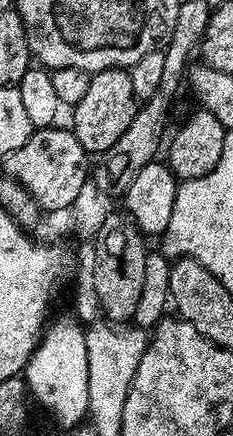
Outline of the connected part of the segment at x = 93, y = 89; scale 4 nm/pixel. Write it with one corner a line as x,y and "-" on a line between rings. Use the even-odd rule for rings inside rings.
126,68
122,69
103,69
99,73
93,73
88,76
85,95
73,107
75,113
71,117
70,124
73,126
75,138
81,143
81,147
86,149
88,154
102,155
106,153
109,147
113,147
125,135
125,131
131,128
135,119
135,110
137,108
137,98
133,91
131,74

